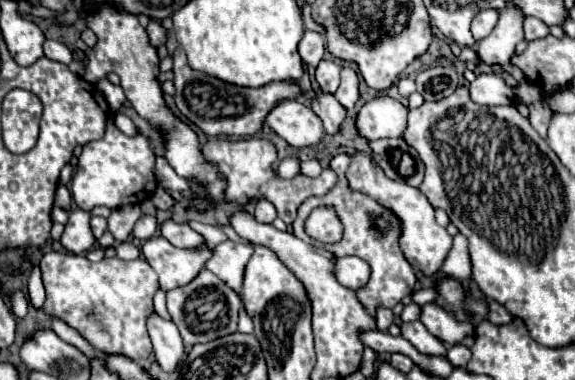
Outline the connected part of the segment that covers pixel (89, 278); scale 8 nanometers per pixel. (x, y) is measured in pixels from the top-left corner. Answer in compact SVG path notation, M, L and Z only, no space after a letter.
M49 251L41 259L43 285L47 291L47 301L43 305L45 315L59 319L79 331L79 335L89 341L89 345L103 355L123 355L131 361L145 361L151 355L151 339L147 335L145 319L153 311L153 295L159 289L157 275L145 259L123 261L119 257L101 259L97 263L89 261L85 255L75 255L69 251Z

